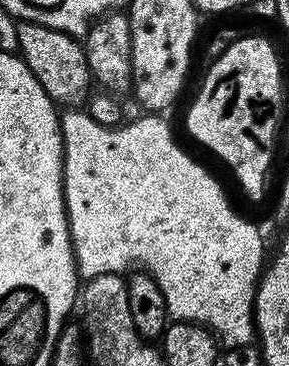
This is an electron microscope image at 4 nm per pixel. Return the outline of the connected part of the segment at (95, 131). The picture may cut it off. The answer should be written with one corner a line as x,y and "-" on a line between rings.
69,109
60,116
61,140
65,146
63,153
63,193
65,194
65,212
69,218
69,236
73,242
73,256
77,262
77,274
88,281
100,275
121,275
134,269
143,269
159,285
165,298
166,312
174,320
183,323
198,323
208,327
222,348
245,347
255,339
253,322
253,302
257,296
257,281
261,277
263,264
267,259
265,243
261,240
261,231
253,224
252,218
246,217
235,206
229,204
223,188
217,179
201,163
196,163
179,144
173,140
173,131
161,120
157,113
142,114
142,119
122,122
120,126
108,127
93,120
85,109

